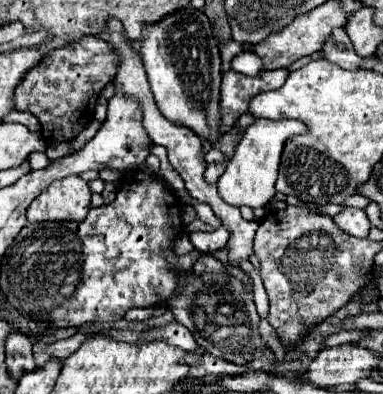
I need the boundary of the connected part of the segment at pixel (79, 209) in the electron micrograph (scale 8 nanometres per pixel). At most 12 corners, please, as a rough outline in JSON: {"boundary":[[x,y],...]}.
{"boundary":[[66,176],[28,206],[28,222],[82,222],[88,182]]}

